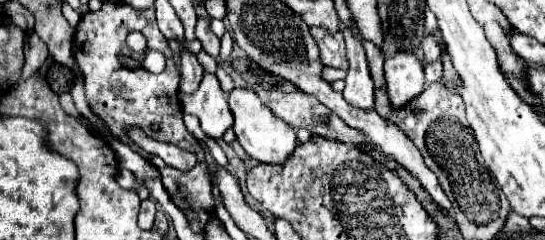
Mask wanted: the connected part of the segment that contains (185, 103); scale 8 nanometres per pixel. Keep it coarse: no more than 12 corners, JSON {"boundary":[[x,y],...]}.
{"boundary":[[203,73],[195,95],[179,95],[183,111],[219,139],[233,113],[217,75]]}

